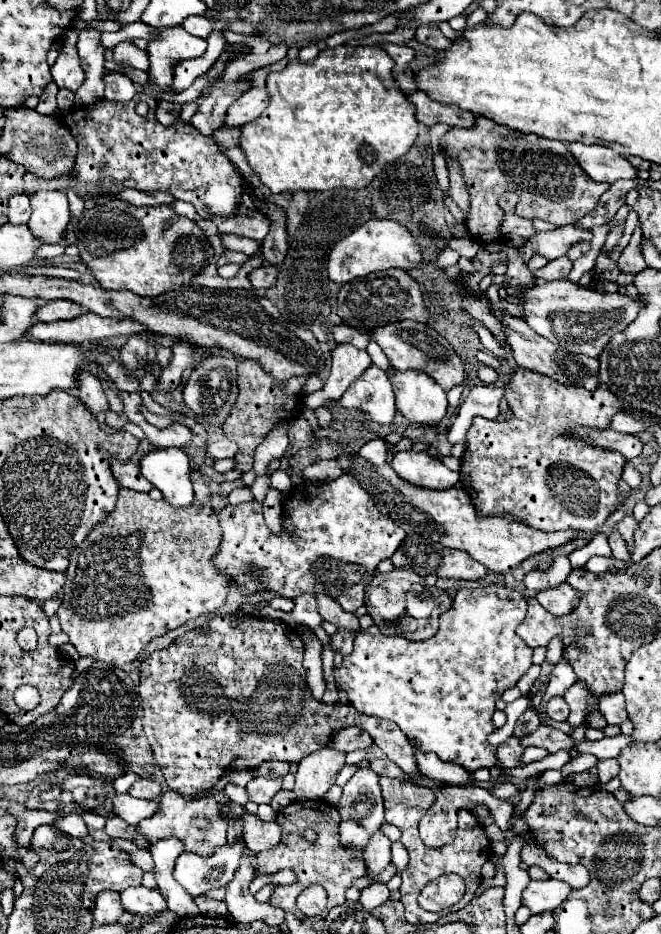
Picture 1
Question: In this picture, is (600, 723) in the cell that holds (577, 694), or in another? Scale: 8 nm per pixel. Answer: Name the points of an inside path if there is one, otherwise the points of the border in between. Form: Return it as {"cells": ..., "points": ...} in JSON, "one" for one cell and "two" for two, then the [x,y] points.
{"cells":"two","points":[[585,723],[586,711],[588,711],[590,707],[597,706]]}

